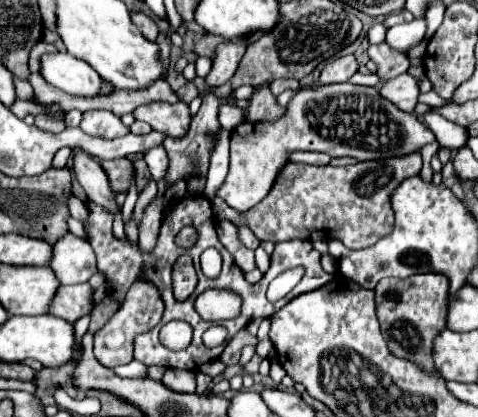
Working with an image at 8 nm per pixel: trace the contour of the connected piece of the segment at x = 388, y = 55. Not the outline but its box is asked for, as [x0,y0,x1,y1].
[369,41,409,83]

